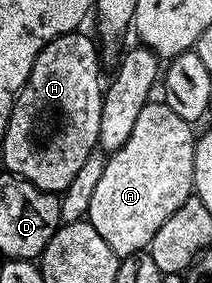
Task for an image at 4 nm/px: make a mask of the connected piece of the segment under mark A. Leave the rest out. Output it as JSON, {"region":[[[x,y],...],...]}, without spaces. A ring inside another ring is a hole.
{"region":[[[150,101],[139,113],[131,137],[108,156],[87,221],[118,257],[146,250],[159,225],[193,195],[194,142],[194,124],[183,121],[164,101]]]}

